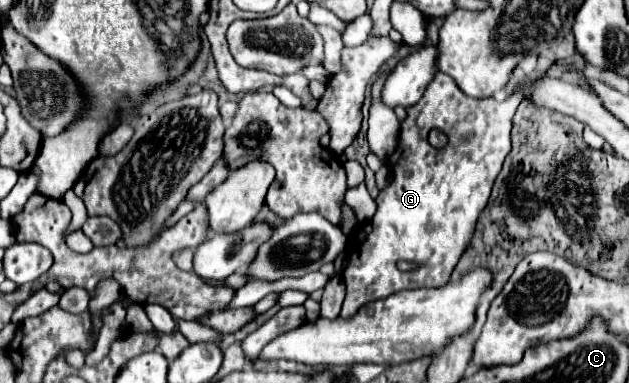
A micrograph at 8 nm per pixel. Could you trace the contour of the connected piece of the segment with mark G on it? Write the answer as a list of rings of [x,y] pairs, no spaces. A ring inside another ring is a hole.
[[[437,73],[423,97],[407,109],[405,121],[401,121],[399,141],[393,155],[387,157],[387,165],[393,171],[391,181],[377,195],[377,211],[375,215],[361,227],[357,239],[349,239],[349,265],[343,271],[343,281],[347,285],[347,295],[343,301],[341,317],[353,317],[361,305],[371,299],[385,299],[401,289],[417,289],[417,287],[441,287],[449,283],[451,273],[467,247],[471,233],[475,231],[475,223],[479,213],[485,209],[485,203],[491,195],[491,187],[495,177],[501,171],[501,165],[511,151],[511,119],[515,109],[523,101],[521,95],[511,95],[505,101],[497,101],[493,97],[473,99],[459,91],[453,79],[445,73]],[[439,127],[447,135],[447,147],[435,149],[427,141],[429,129]],[[399,261],[415,261],[419,265],[417,271],[403,273],[397,269]]]

